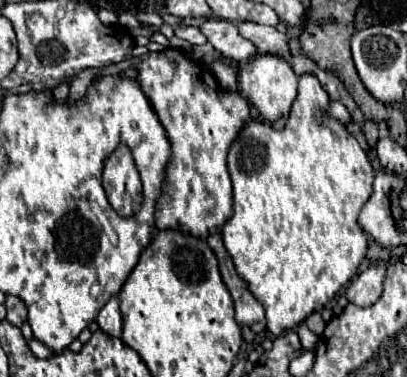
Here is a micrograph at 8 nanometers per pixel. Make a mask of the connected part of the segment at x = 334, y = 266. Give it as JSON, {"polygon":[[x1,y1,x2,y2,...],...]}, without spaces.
{"polygon":[[301,75,299,97,295,99,287,125,277,131,265,121,249,119,229,147,227,165,233,181,233,217,223,225,221,235,237,273,249,283,257,301,263,303,267,329,275,337,297,327,349,283,371,239,357,223,357,217,371,197,373,167,347,127,339,119,327,115,329,105,331,99,317,77]]}

